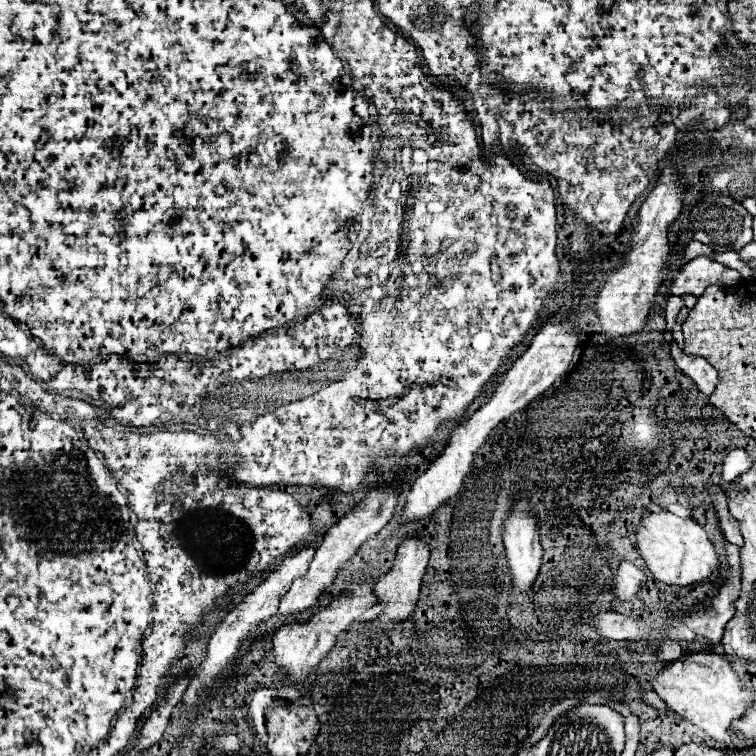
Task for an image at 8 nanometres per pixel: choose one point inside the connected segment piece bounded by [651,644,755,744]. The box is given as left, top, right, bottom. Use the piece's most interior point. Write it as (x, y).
(701, 687)

